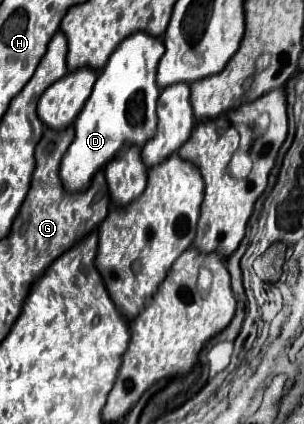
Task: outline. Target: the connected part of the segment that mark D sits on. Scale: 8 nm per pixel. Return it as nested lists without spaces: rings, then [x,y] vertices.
[[[133,33],[113,51],[103,71],[99,71],[93,93],[75,119],[75,139],[61,161],[61,183],[67,193],[85,191],[93,175],[111,163],[125,145],[143,147],[157,129],[155,105],[161,89],[157,87],[157,63],[163,55],[163,41],[147,33]]]

